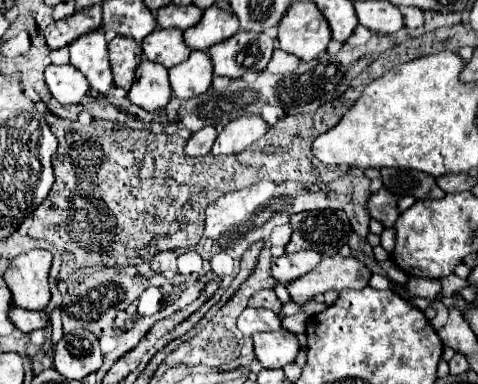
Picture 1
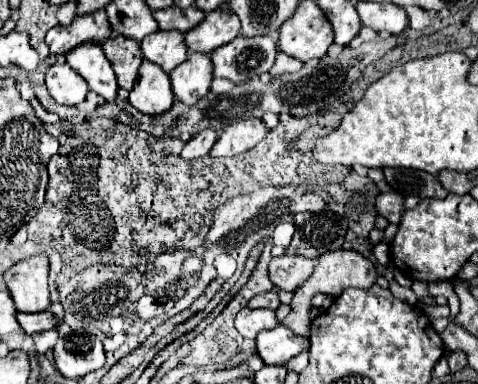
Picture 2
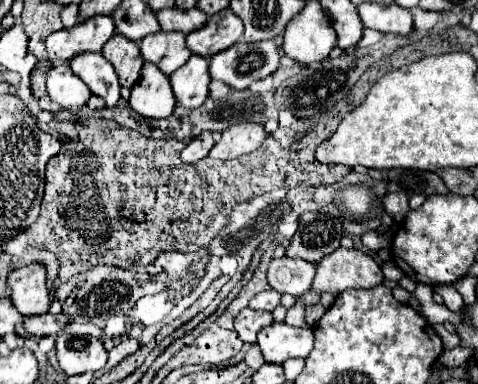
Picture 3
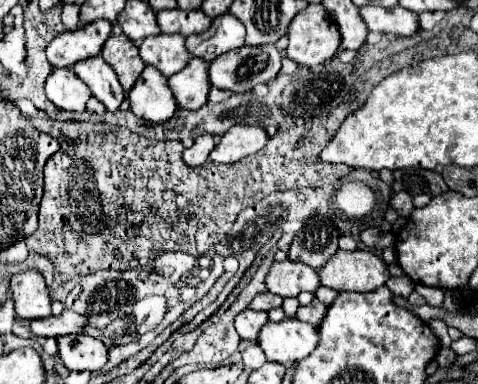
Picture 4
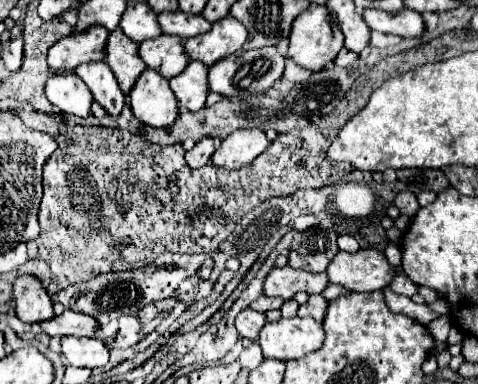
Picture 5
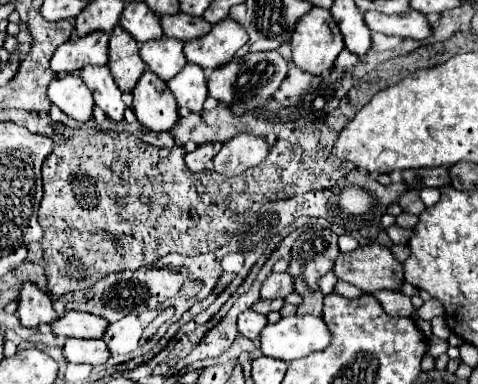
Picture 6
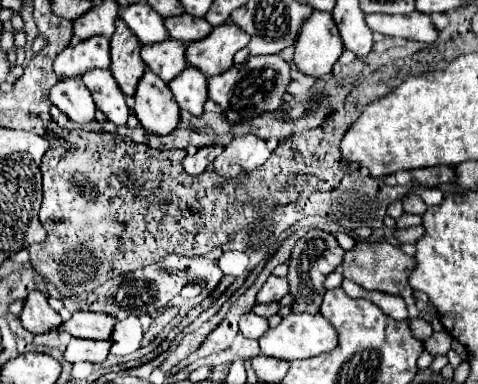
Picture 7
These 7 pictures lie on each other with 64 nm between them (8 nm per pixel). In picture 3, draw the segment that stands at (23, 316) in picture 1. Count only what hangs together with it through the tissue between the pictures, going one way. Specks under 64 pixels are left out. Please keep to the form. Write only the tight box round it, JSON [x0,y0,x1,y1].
[24,314,68,338]

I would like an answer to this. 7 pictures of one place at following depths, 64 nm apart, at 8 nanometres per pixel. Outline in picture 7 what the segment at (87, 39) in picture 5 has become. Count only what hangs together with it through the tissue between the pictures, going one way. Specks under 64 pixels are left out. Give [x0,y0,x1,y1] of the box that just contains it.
[54,36,110,78]

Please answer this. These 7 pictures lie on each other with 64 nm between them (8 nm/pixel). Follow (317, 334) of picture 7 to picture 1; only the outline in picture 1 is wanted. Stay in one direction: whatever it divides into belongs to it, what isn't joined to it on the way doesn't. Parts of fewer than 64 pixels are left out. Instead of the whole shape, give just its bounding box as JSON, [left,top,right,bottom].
[252,332,300,368]

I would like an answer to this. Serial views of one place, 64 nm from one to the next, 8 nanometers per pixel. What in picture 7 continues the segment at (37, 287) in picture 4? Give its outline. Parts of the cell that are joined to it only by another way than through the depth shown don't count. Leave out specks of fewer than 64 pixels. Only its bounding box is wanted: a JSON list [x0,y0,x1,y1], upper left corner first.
[20,292,62,334]

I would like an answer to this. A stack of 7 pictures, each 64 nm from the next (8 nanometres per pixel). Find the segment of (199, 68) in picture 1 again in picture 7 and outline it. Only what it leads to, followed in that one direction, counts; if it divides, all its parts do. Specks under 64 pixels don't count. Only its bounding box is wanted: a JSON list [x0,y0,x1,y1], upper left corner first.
[170,66,208,116]

